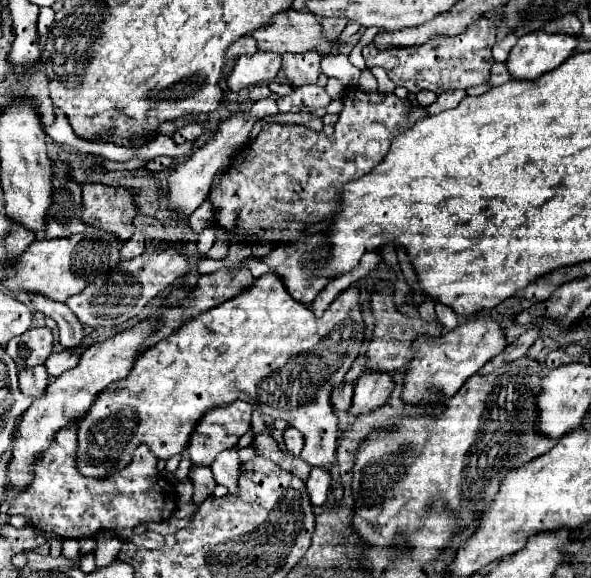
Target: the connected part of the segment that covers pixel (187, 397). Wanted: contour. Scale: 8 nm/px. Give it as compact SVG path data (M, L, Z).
M265 274L255 280L253 288L185 322L169 338L143 352L137 358L133 372L121 380L121 392L137 396L137 428L141 428L145 444L159 460L169 460L187 448L189 436L205 412L235 400L245 400L249 404L267 406L271 418L283 418L297 428L305 436L299 458L313 468L325 468L325 472L333 474L337 472L337 418L329 404L329 396L337 386L343 386L343 376L361 350L363 328L359 292L355 288L345 290L321 318L315 318L309 306L297 304L289 296L279 276Z

